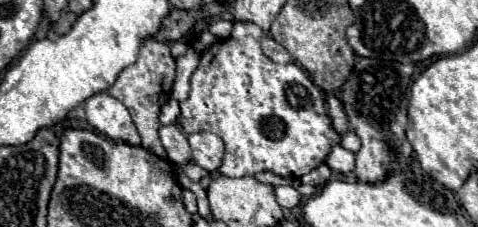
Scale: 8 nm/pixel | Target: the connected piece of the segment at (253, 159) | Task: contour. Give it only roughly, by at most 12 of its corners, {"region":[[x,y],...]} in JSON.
{"region":[[234,24],[202,52],[180,102],[216,132],[224,176],[294,180],[342,136],[300,66]]}

